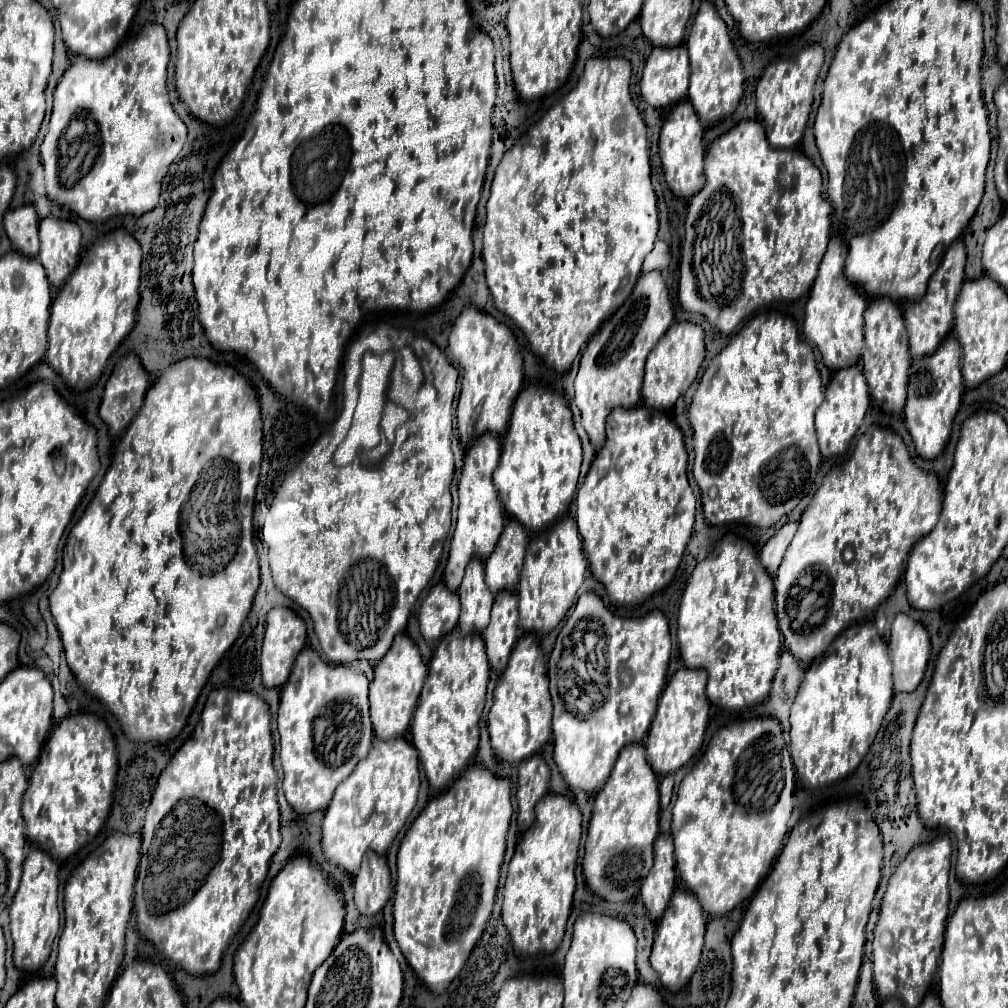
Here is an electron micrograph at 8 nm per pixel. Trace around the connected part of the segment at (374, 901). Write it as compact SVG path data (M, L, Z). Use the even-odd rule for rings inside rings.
M368 851L364 855L364 863L354 877L354 903L362 915L376 915L386 901L390 899L390 871L386 865L386 857Z

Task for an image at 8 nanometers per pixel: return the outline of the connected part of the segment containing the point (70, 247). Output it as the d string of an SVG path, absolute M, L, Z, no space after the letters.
M46 217L40 221L40 251L38 259L54 287L64 281L78 265L80 227L68 219Z

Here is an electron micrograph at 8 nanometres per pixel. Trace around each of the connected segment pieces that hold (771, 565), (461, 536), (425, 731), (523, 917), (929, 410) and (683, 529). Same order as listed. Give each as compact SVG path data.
M788 521L788 523L780 525L780 529L768 539L768 543L760 551L760 561L764 563L764 567L768 569L768 573L772 577L776 575L776 569L778 569L788 545L790 545L794 533L796 533L796 527L798 527L796 521Z
M482 435L480 439L476 439L476 443L472 443L472 447L466 449L464 469L462 469L462 477L460 477L460 485L458 485L458 497L460 497L458 521L456 521L456 529L454 529L454 535L450 541L448 563L444 569L444 581L452 591L458 589L470 559L482 557L482 561L484 561L492 553L492 549L504 529L504 507L502 507L500 497L496 495L496 487L492 483L492 473L498 465L498 459L500 459L500 441L494 439L492 435Z
M454 629L438 641L410 725L412 743L418 749L420 763L434 791L446 789L448 783L468 767L478 749L478 723L486 703L488 671L490 665L480 633L466 639L458 629Z
M546 793L536 805L536 819L532 827L522 833L516 845L504 885L502 921L510 933L516 953L554 953L562 943L576 887L574 869L580 833L582 813L578 805L566 795Z
M948 335L934 353L924 355L916 359L910 367L910 379L908 379L908 403L904 407L904 423L914 439L916 453L924 459L934 459L942 453L952 421L958 413L964 381L962 381L962 347L956 335Z
M638 405L608 415L606 443L576 495L576 523L590 571L604 583L612 603L640 605L672 581L692 535L696 509L686 465L682 431L664 411Z

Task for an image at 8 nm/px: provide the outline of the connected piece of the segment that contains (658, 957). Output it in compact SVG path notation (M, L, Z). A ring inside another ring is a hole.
M676 889L670 899L670 905L666 907L662 919L658 921L652 955L650 955L650 965L660 975L664 989L680 991L690 981L692 973L700 963L704 931L706 931L706 915L700 907L700 901L690 891Z

